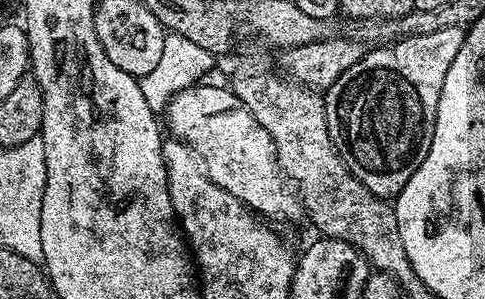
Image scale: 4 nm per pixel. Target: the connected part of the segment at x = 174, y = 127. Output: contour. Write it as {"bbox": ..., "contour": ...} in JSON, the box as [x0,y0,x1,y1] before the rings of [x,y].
{"bbox":[164,84,303,222],"contour":[[[201,84],[184,88],[167,104],[164,111],[164,126],[167,131],[170,129],[174,133],[171,135],[177,141],[188,144],[192,148],[192,152],[202,163],[206,175],[213,182],[220,184],[224,192],[232,192],[232,196],[236,196],[236,200],[243,202],[249,210],[268,220],[287,218],[290,222],[303,221],[302,199],[288,185],[287,179],[278,166],[278,149],[272,136],[256,120],[256,116],[248,112],[244,103],[234,95],[233,89],[210,88]]]}

